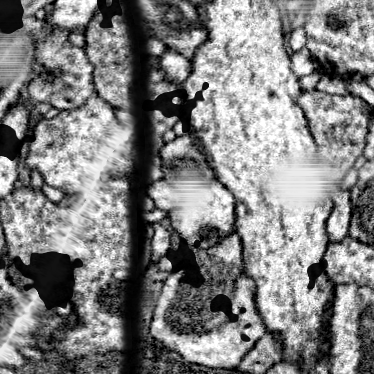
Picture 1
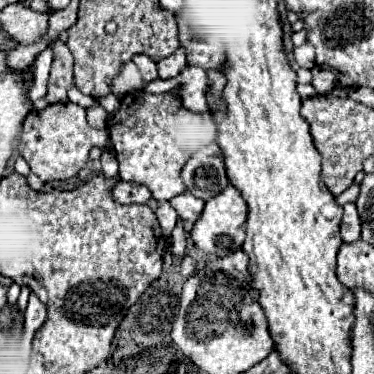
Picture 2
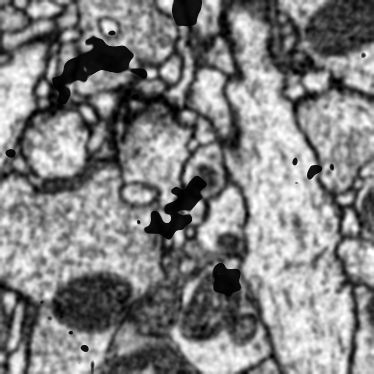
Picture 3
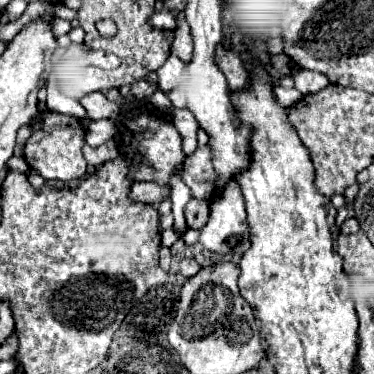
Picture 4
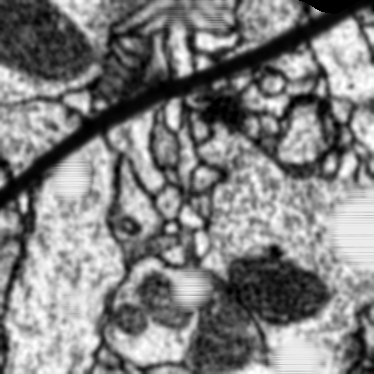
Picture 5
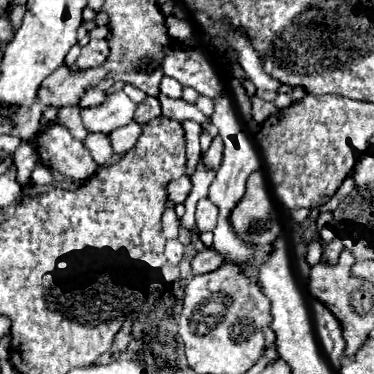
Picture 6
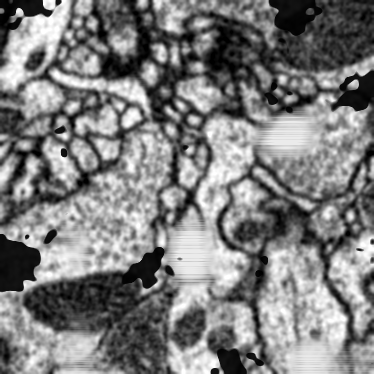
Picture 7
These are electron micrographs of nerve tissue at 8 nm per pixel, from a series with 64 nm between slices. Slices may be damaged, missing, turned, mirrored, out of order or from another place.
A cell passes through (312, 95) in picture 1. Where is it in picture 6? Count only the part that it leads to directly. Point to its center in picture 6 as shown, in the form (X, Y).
(305, 152)

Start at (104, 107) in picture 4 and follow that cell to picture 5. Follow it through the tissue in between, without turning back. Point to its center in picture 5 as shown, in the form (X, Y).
(274, 84)

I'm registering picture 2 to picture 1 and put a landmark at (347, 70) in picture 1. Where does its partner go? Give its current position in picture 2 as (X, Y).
(356, 78)

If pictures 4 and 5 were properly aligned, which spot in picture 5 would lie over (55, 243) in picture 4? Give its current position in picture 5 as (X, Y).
(312, 233)

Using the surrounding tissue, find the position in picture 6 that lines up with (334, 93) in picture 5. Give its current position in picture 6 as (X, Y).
(34, 110)

